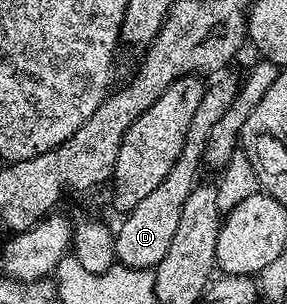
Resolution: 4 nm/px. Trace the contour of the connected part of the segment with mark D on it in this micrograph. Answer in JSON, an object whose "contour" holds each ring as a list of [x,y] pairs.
{"contour":[[[230,79],[211,82],[207,86],[204,96],[200,99],[199,108],[192,117],[192,123],[188,125],[184,148],[180,157],[176,157],[176,165],[168,169],[168,177],[164,177],[164,181],[160,181],[160,185],[156,185],[156,189],[152,189],[152,193],[144,197],[144,201],[125,212],[126,220],[116,227],[114,254],[119,264],[140,269],[154,268],[163,259],[164,253],[168,253],[168,245],[172,245],[172,236],[176,233],[184,202],[197,184],[198,169],[201,169],[204,161],[203,153],[207,147],[208,136],[228,106],[232,105],[238,88],[237,82]]]}

